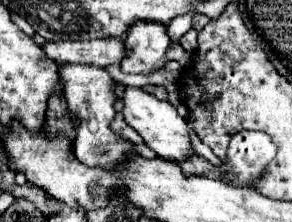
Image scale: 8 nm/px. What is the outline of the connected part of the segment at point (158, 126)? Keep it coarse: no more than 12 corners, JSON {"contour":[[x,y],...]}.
{"contour":[[127,88],[127,124],[163,160],[195,156],[167,100]]}

